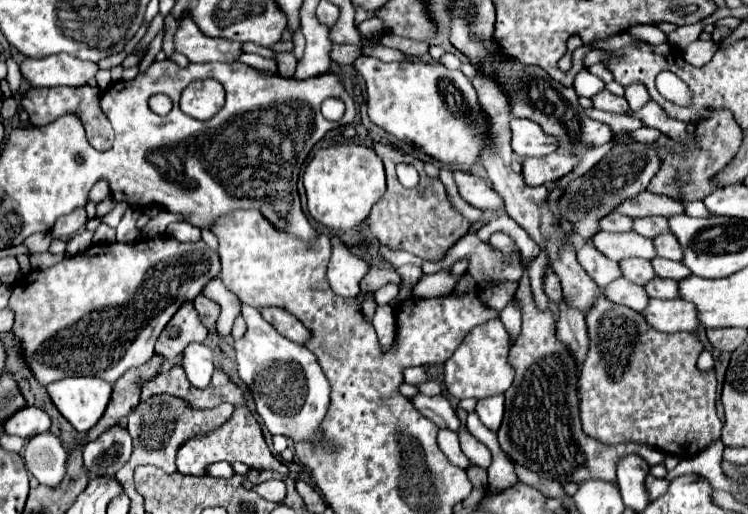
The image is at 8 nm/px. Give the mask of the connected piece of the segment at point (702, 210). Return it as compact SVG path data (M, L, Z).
M681 199L681 203L683 203L683 207L685 207L685 214L692 217L710 217L711 213L707 211L703 201L697 200L693 202L685 201L685 199Z

